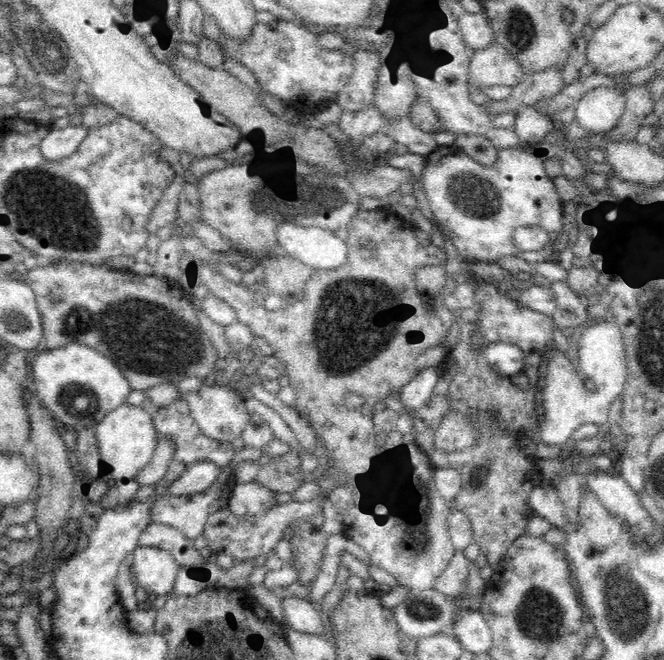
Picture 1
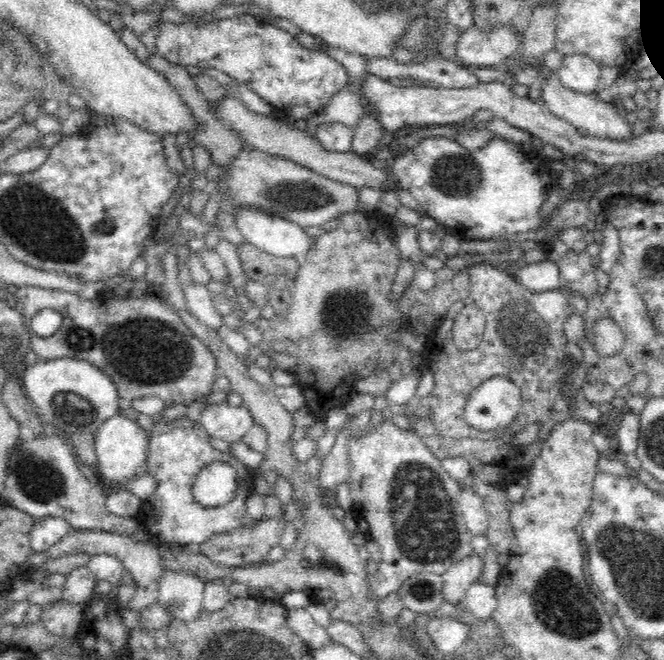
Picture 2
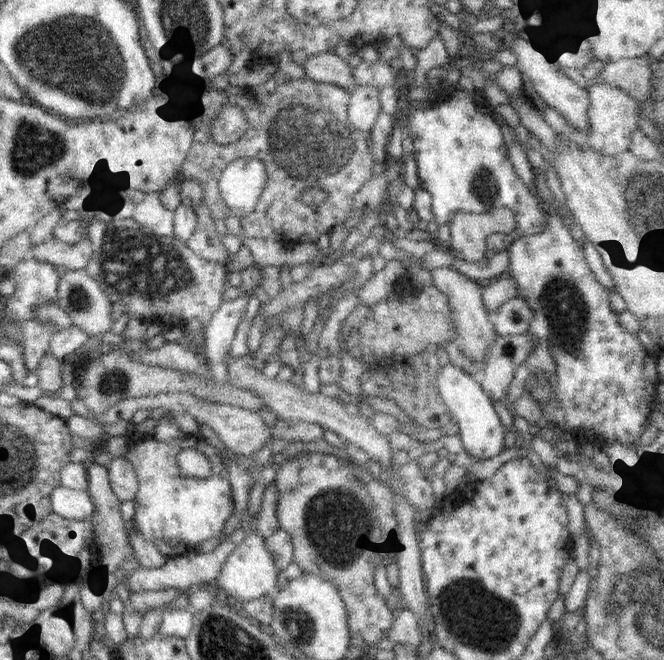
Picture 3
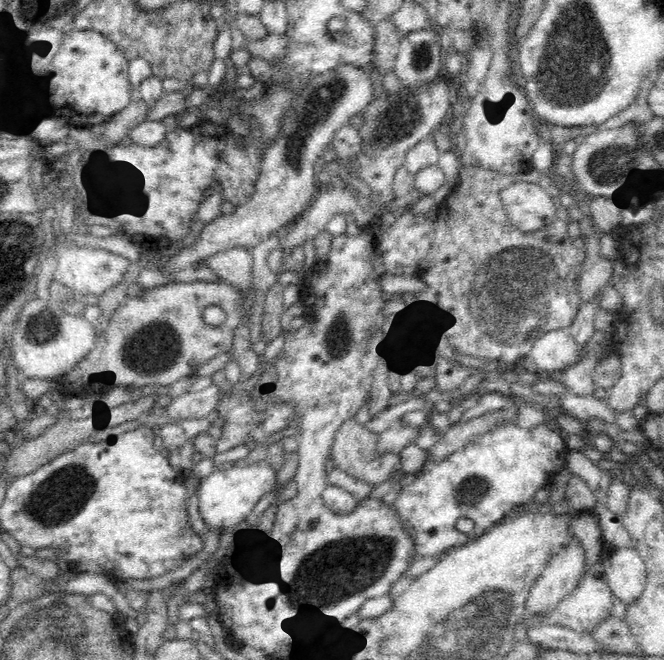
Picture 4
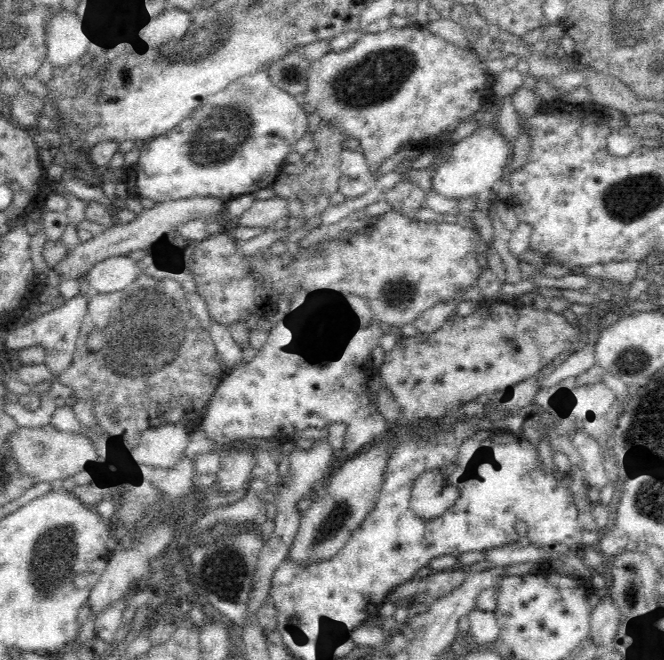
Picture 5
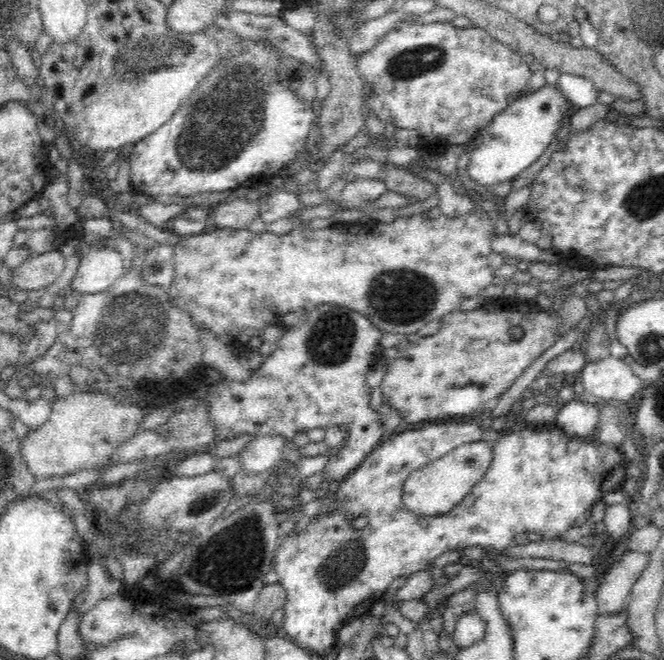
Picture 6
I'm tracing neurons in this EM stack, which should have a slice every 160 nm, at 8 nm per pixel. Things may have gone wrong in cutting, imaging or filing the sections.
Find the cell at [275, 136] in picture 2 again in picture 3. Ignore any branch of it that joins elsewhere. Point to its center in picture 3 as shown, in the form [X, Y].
[468, 231]

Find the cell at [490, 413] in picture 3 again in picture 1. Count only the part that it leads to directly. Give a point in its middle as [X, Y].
[310, 245]

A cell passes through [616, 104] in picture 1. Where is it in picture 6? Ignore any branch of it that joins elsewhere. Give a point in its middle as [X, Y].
[62, 6]

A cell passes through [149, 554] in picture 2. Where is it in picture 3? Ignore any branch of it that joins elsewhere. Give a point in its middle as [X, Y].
[110, 531]

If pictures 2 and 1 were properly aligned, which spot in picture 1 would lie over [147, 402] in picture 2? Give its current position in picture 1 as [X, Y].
[144, 390]

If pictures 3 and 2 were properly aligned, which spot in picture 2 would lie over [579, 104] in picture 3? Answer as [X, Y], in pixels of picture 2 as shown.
[521, 60]

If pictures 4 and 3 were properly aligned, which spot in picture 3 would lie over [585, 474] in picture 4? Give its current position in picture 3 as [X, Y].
[490, 81]

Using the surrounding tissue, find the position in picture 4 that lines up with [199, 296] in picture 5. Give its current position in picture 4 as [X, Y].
[464, 342]

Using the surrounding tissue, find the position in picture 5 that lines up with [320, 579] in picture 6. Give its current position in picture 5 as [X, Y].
[325, 581]

